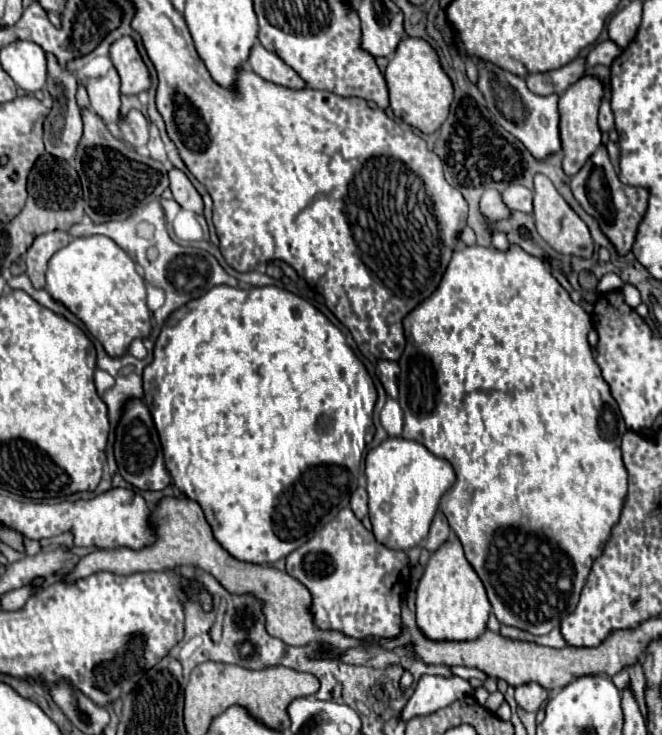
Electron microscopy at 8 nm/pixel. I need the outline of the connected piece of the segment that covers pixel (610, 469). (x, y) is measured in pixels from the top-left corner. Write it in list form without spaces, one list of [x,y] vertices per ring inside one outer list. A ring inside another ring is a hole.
[[[511,244],[509,252],[483,246],[463,246],[453,252],[441,286],[425,302],[421,302],[417,310],[405,316],[403,328],[407,338],[407,346],[399,358],[399,404],[405,414],[403,438],[421,442],[429,452],[451,462],[457,482],[443,494],[443,504],[439,504],[439,508],[445,514],[451,530],[461,540],[469,564],[481,578],[497,620],[505,626],[515,626],[535,636],[549,634],[561,624],[563,616],[575,610],[591,564],[603,554],[603,548],[611,538],[613,526],[619,522],[627,498],[627,470],[621,458],[621,436],[627,432],[627,426],[617,410],[617,402],[613,402],[609,394],[609,386],[605,386],[605,380],[601,378],[601,370],[587,342],[591,318],[569,298],[569,292],[549,274],[543,262],[535,256],[529,256],[519,246]]]

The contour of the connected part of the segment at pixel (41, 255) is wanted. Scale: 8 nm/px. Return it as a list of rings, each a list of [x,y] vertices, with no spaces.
[[[49,232],[49,234],[41,234],[35,238],[33,246],[27,250],[25,254],[25,262],[27,262],[27,276],[33,284],[33,288],[45,288],[45,270],[47,270],[47,262],[51,260],[51,256],[65,248],[71,242],[71,236],[67,232]]]

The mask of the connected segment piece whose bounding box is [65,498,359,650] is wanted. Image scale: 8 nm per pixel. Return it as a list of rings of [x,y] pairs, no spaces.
[[[163,498],[157,506],[157,510],[151,514],[151,524],[157,530],[157,542],[153,546],[141,548],[141,550],[99,550],[93,554],[87,554],[79,560],[77,568],[67,574],[67,580],[85,578],[93,572],[107,570],[113,574],[135,574],[135,572],[161,572],[161,570],[177,570],[177,568],[201,568],[209,572],[227,592],[231,594],[251,594],[263,604],[263,616],[265,616],[265,628],[271,636],[281,638],[285,644],[291,646],[307,646],[317,642],[327,642],[333,648],[347,650],[353,646],[359,646],[357,640],[345,638],[337,632],[323,632],[311,626],[311,614],[309,614],[309,592],[301,582],[291,578],[287,572],[281,572],[273,566],[259,566],[249,564],[233,558],[213,536],[211,526],[205,520],[203,510],[187,500],[187,498]]]

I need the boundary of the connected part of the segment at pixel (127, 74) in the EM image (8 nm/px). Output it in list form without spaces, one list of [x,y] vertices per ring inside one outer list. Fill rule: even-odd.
[[[123,36],[111,46],[111,60],[121,76],[121,94],[139,94],[149,90],[151,74],[131,36]]]

